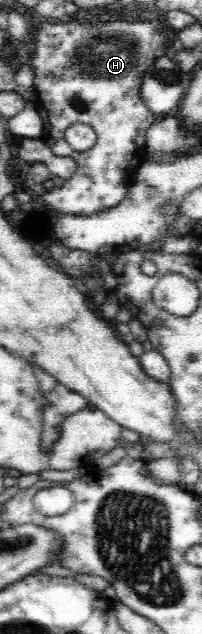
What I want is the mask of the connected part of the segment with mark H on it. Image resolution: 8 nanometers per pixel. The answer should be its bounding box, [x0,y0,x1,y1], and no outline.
[16,21,170,215]

